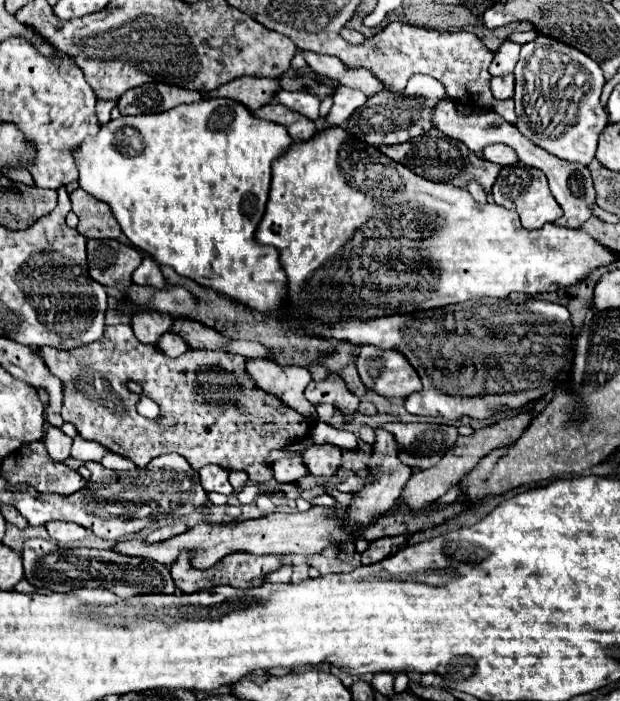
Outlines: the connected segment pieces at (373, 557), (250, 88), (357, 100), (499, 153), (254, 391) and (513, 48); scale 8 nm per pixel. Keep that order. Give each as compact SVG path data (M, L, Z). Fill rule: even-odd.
M410 535L406 537L382 537L382 539L376 539L368 545L368 549L362 553L362 563L376 563L376 561L382 561L384 557L388 557L396 547L402 547L404 541L409 540Z
M240 77L232 83L226 83L224 87L218 87L216 91L208 93L206 97L228 97L244 103L248 109L256 111L258 107L264 107L266 103L274 101L274 95L278 93L280 83L278 79L266 79L266 77Z
M338 87L336 95L334 95L334 105L328 113L328 119L322 117L320 119L320 127L328 129L328 127L342 127L348 117L366 101L362 91L352 91L346 87Z
M496 143L496 145L488 145L484 149L484 159L492 161L492 163L498 163L498 165L512 165L512 163L518 161L518 155L512 147Z
M108 325L102 339L98 339L96 343L88 343L72 351L46 347L40 349L38 355L44 359L44 363L48 363L48 369L64 383L62 419L72 423L84 439L98 441L106 449L132 459L138 467L144 467L150 459L158 455L180 453L196 471L208 463L214 463L228 471L242 469L250 475L254 483L264 485L274 477L272 465L266 463L266 455L274 449L286 449L306 439L312 425L316 423L312 417L306 417L296 409L280 403L276 395L262 391L254 383L252 375L246 371L248 357L226 351L190 349L184 355L172 359L154 345L140 343L130 325ZM128 381L136 381L142 387L142 395L158 403L158 421L146 419L136 411L142 395L128 391Z
M504 39L504 43L494 53L490 73L492 75L508 75L508 73L512 73L514 65L518 61L518 53L520 53L520 45L510 41L510 39Z

